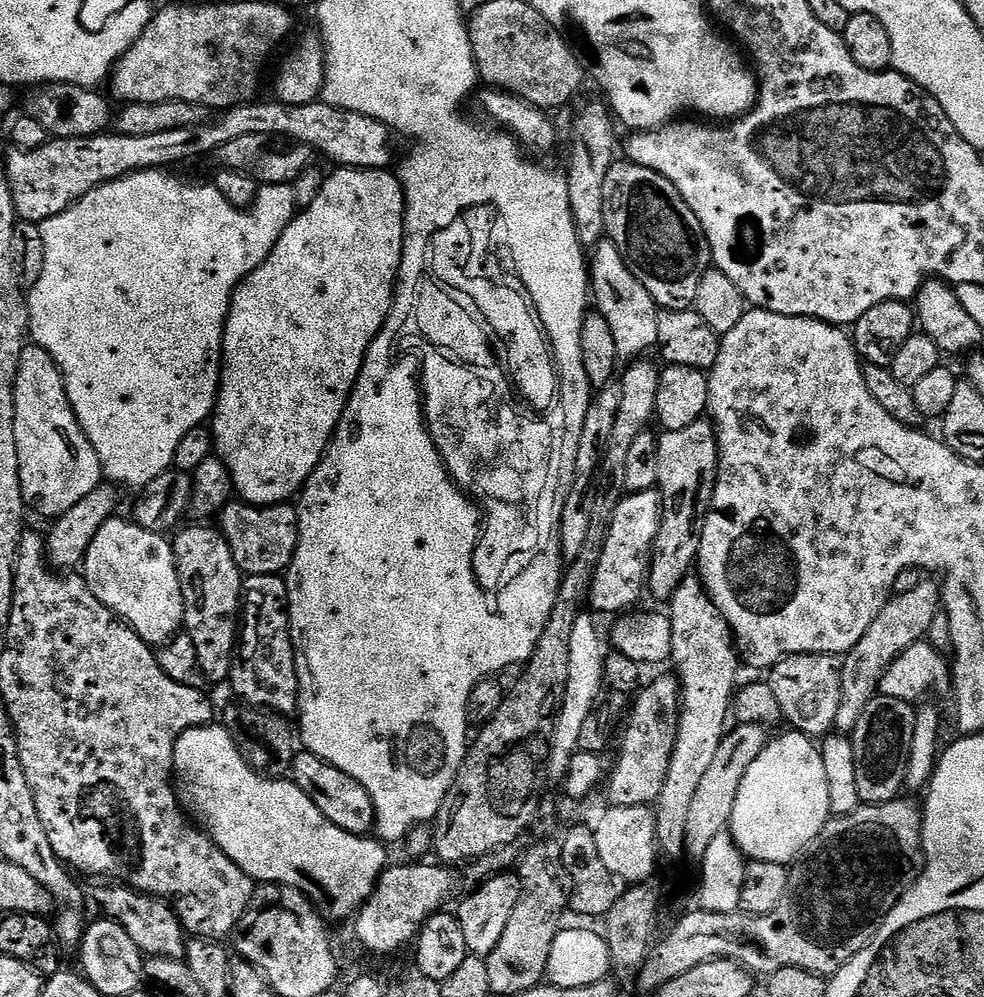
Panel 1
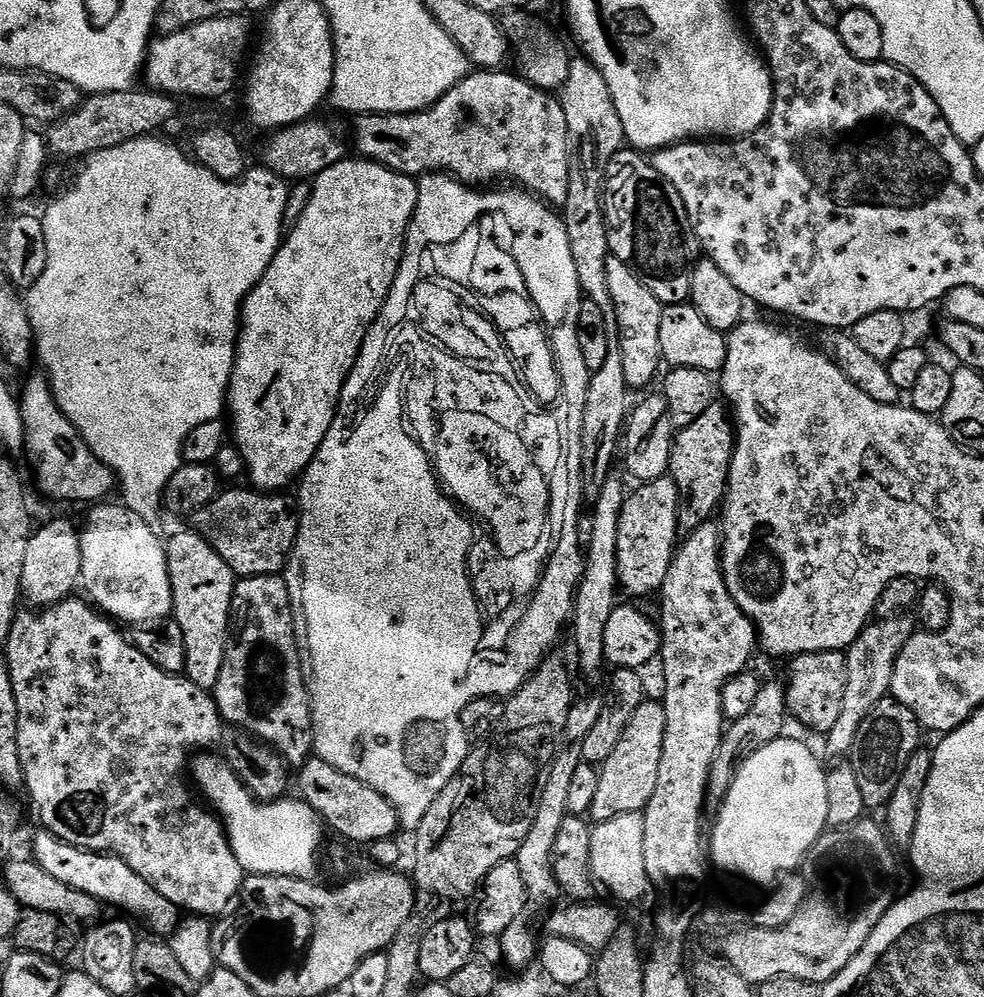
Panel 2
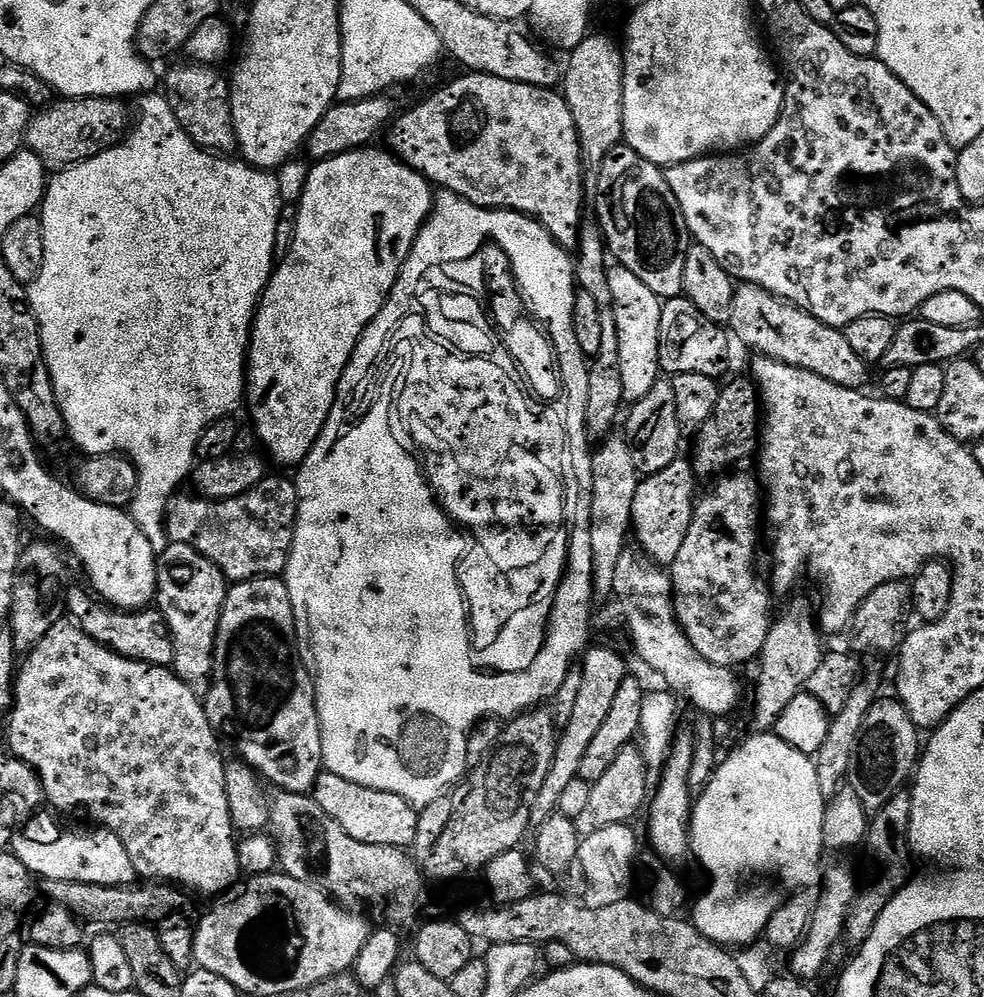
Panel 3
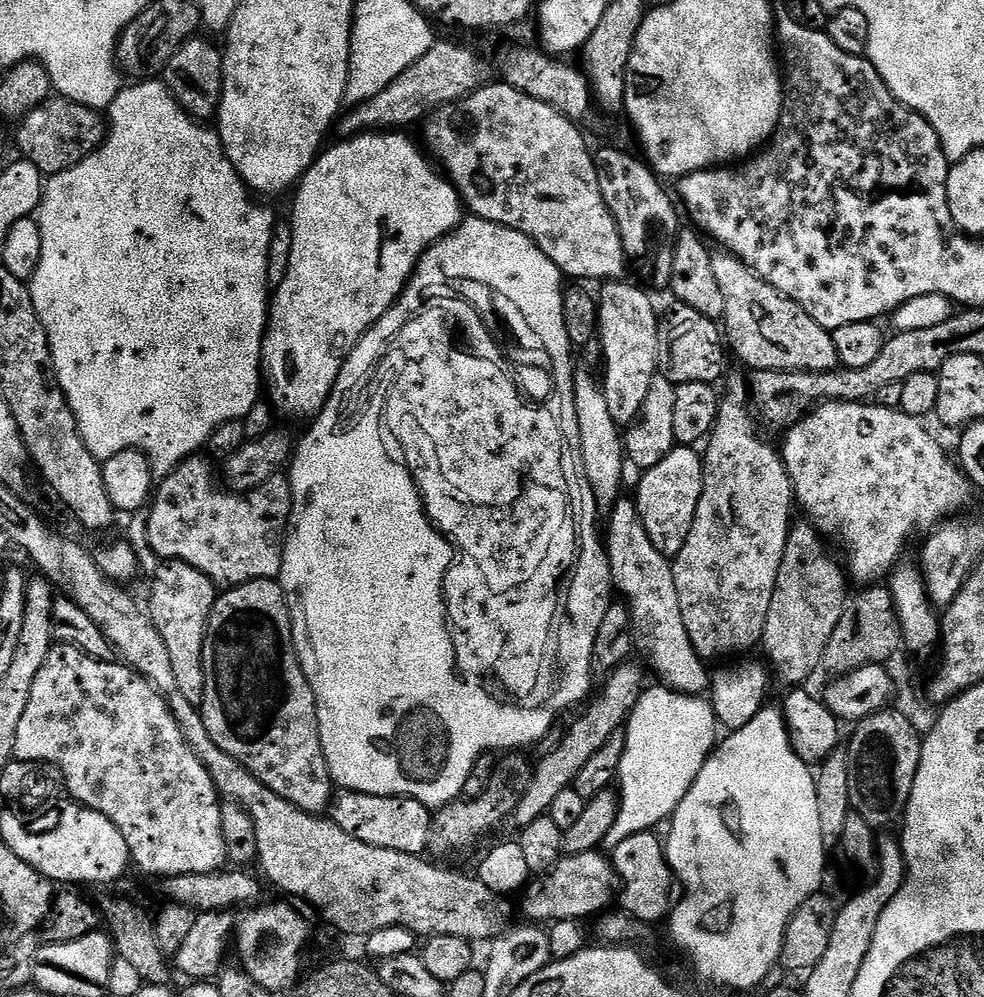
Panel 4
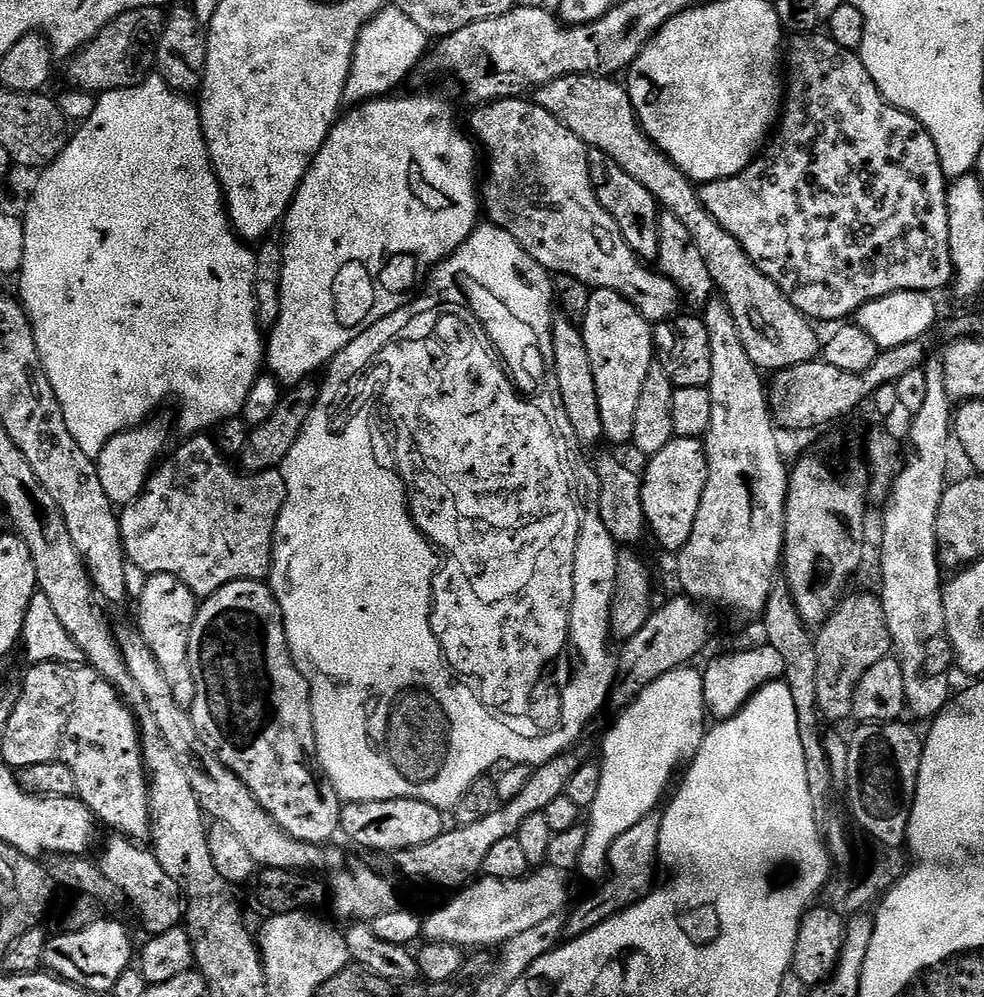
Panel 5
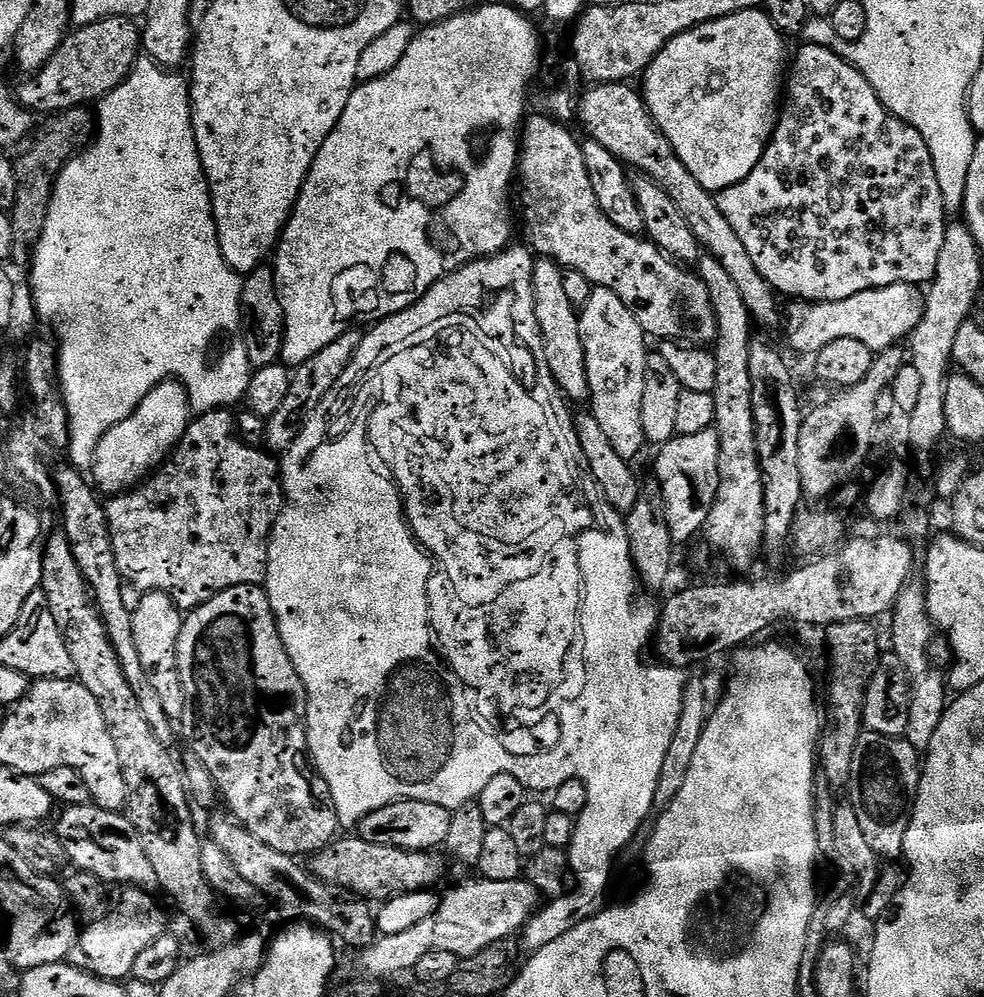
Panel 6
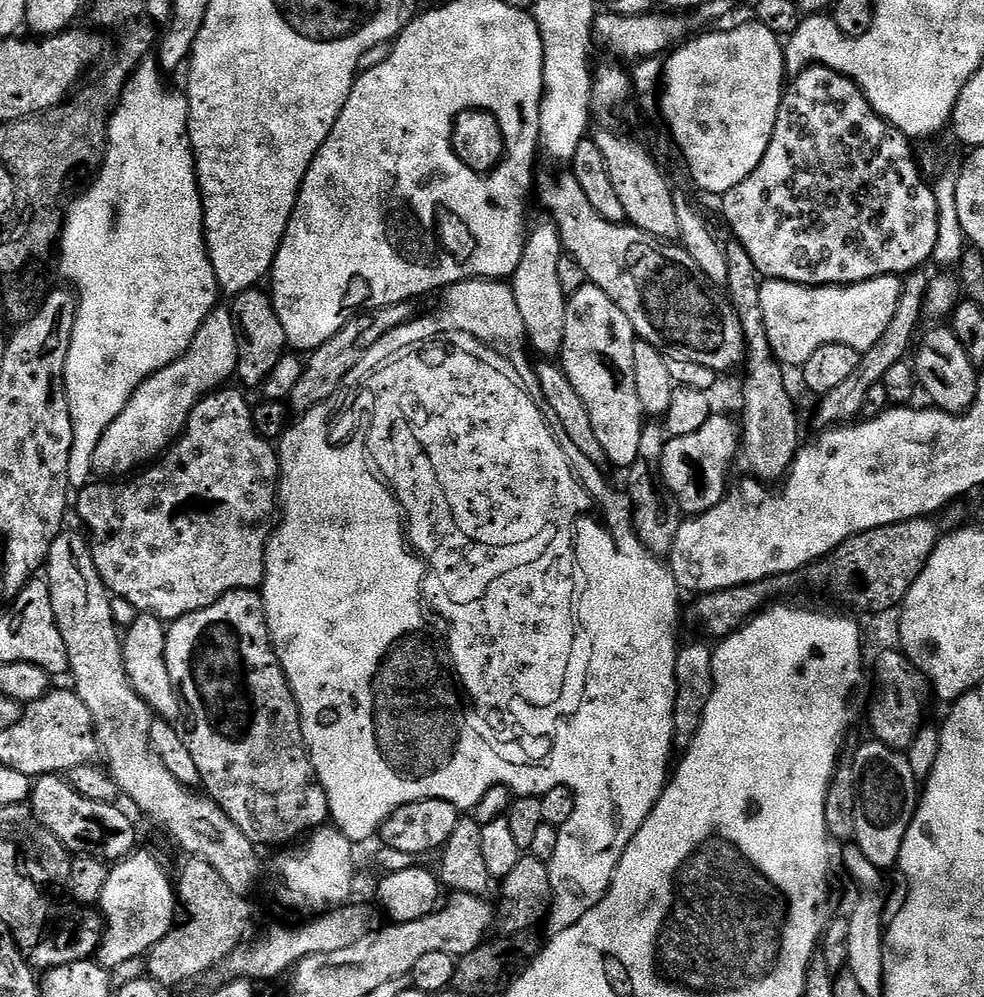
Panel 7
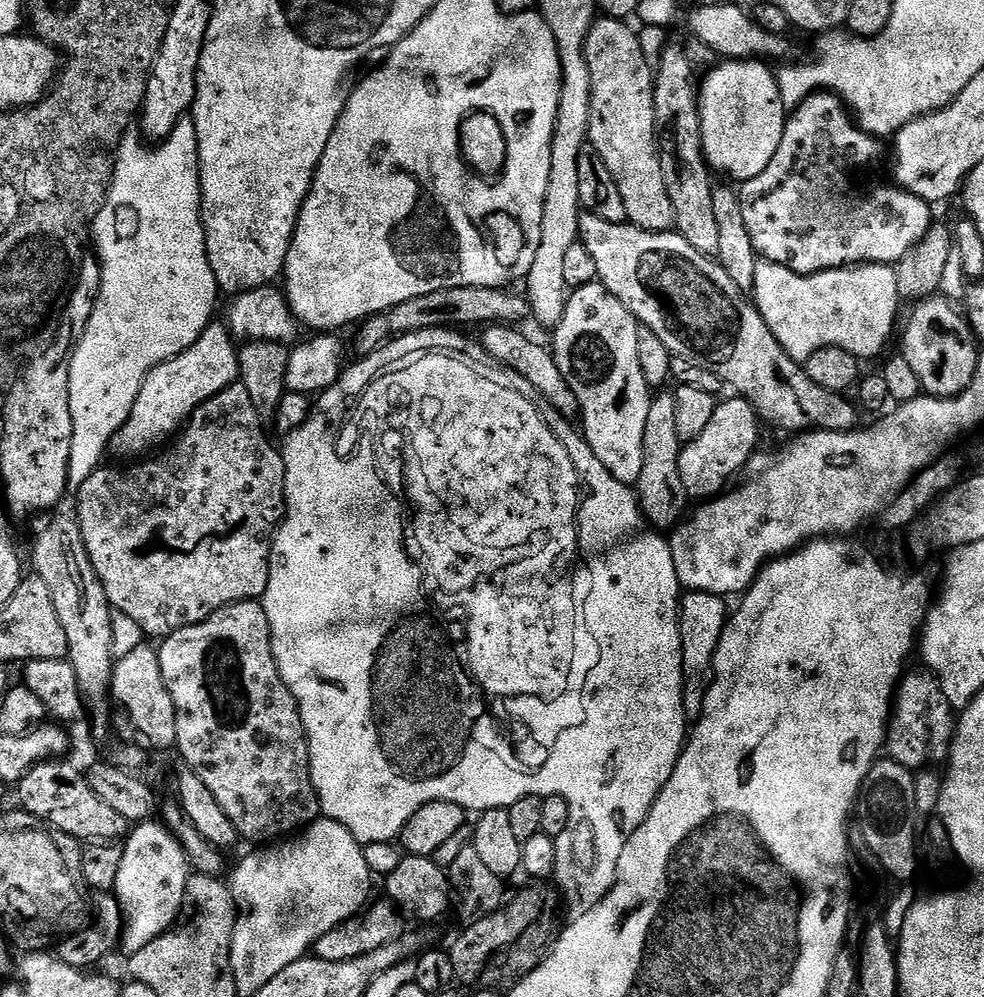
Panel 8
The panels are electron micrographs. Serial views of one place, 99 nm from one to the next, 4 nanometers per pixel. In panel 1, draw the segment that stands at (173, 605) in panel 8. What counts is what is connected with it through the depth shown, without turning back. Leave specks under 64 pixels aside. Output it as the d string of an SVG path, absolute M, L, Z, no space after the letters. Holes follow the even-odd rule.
M233 502L220 513L218 528L228 539L241 572L248 576L274 576L287 573L292 565L300 541L300 513L288 502L263 506Z

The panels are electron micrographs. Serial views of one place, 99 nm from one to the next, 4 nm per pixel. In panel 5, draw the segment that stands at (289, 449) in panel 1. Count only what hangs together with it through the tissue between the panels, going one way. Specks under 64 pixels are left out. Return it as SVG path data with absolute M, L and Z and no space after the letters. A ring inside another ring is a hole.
M389 94L383 98L375 100L365 100L362 104L357 104L351 110L345 111L343 115L333 124L330 134L326 138L326 142L322 146L322 150L318 150L318 154L312 160L312 164L308 167L308 172L302 178L300 188L296 191L296 196L292 199L292 203L288 205L288 215L282 221L282 229L284 228L284 240L282 239L282 247L284 249L284 265L282 266L282 282L280 283L280 313L276 319L276 325L270 330L270 335L266 340L266 368L271 375L275 376L284 386L295 386L305 383L316 371L327 369L328 365L342 349L350 346L350 342L354 342L354 338L358 338L358 334L362 334L362 330L370 330L370 326L374 326L374 322L382 322L382 318L386 318L390 314L394 314L399 308L407 308L413 299L414 293L417 291L416 283L420 280L420 268L424 274L431 273L432 269L442 261L447 260L453 252L459 250L462 242L466 242L466 238L470 238L470 234L476 229L478 217L482 212L482 200L478 195L478 180L476 184L476 152L478 156L478 148L475 143L467 135L466 137L460 133L460 128L456 125L456 116L452 113L452 108L440 96L396 96L400 94Z

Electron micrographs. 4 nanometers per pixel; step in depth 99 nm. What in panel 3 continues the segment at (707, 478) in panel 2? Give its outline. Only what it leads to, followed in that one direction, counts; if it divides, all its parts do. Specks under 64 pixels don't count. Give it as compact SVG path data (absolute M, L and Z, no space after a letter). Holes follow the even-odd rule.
M747 375L744 376L723 385L714 414L710 414L708 421L695 433L696 445L692 448L690 463L697 477L723 477L731 469L728 468L731 464L757 451L758 437L762 432L761 398L755 383Z

